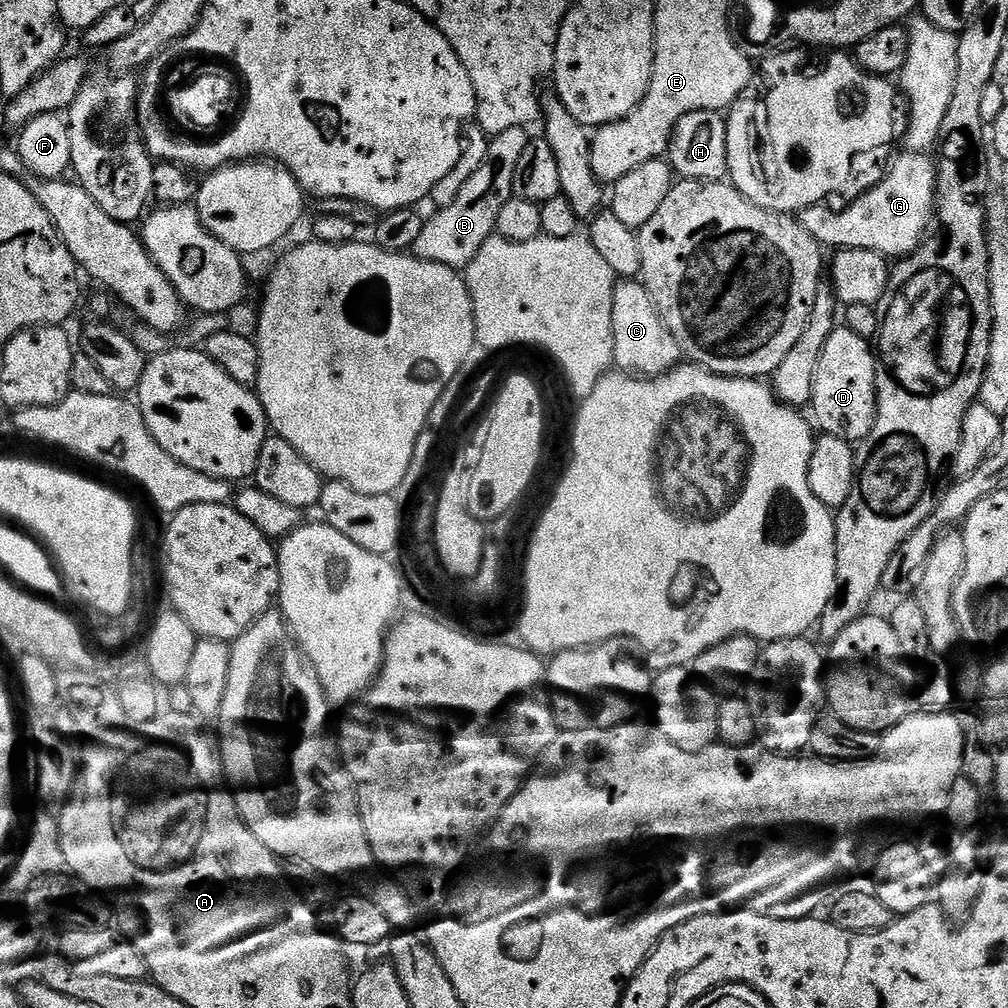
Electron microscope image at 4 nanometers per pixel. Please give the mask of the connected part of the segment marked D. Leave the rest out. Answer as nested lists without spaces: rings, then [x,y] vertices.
[[[838,326],[830,338],[826,338],[822,358],[818,358],[818,370],[814,370],[814,390],[810,405],[815,427],[823,435],[859,442],[866,438],[866,434],[870,434],[876,421],[877,367],[873,345],[850,329]]]

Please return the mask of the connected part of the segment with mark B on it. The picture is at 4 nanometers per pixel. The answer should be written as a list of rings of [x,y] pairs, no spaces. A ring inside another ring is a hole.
[[[527,127],[502,130],[502,134],[489,139],[486,160],[478,170],[474,170],[474,174],[470,174],[462,190],[458,190],[458,198],[454,198],[450,206],[436,208],[433,216],[425,219],[422,234],[418,234],[415,255],[457,270],[467,268],[474,254],[478,254],[478,250],[482,250],[484,243],[494,235],[498,213],[514,195],[514,170],[518,170],[522,150],[526,150],[528,145],[528,132]]]

